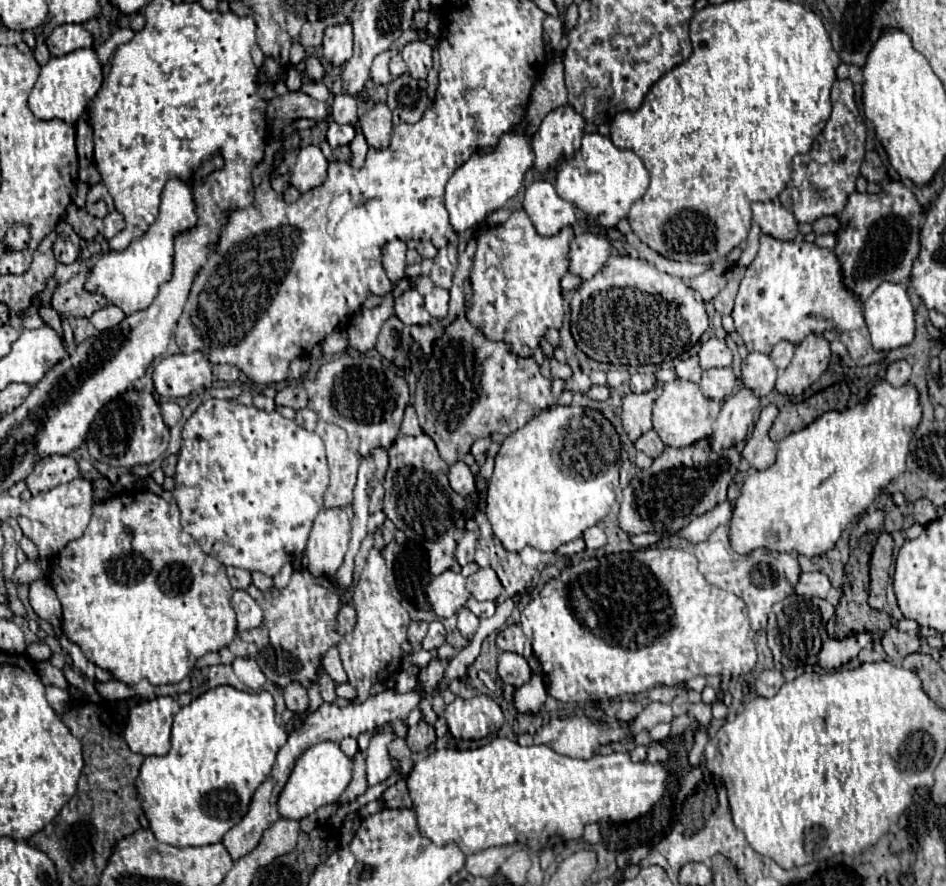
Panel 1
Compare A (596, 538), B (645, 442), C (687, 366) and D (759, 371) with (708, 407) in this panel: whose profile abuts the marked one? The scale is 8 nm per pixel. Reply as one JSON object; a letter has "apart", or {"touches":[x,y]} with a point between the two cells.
{"A":"apart","B":{"touches":[659,437]},"C":{"touches":[688,379]},"D":"apart"}

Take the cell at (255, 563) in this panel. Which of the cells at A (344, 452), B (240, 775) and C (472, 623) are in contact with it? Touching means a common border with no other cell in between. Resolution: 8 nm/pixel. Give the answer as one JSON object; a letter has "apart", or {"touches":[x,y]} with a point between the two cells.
{"A":{"touches":[327,466]},"B":"apart","C":"apart"}

